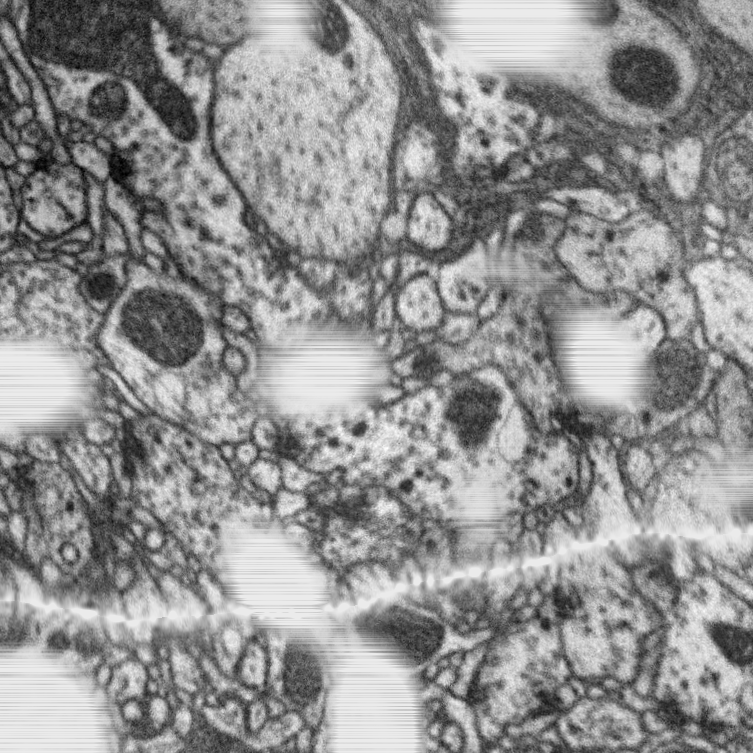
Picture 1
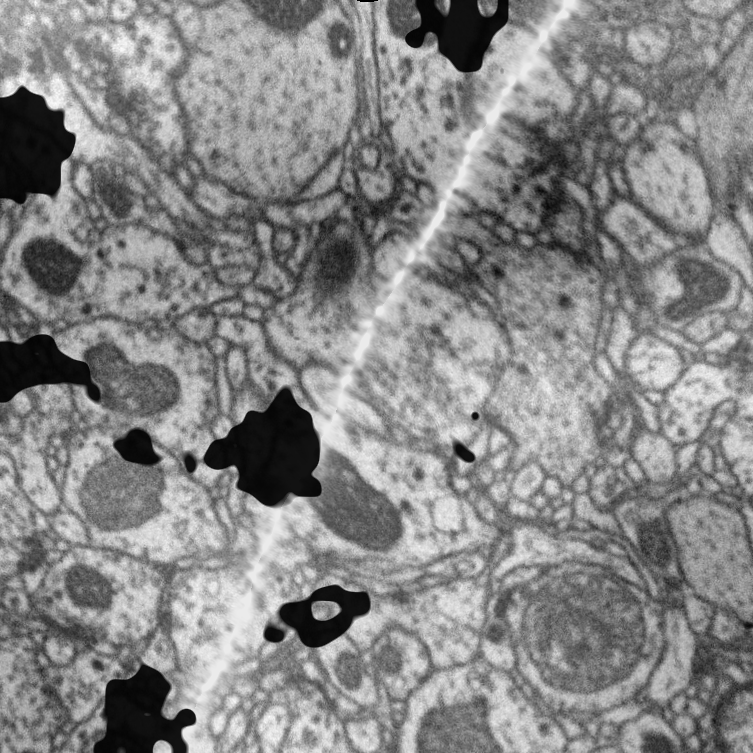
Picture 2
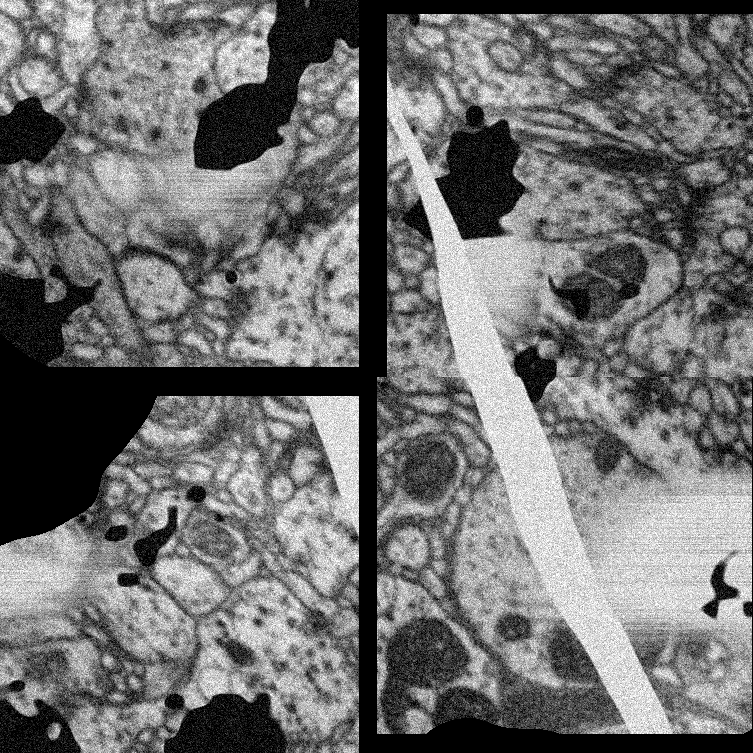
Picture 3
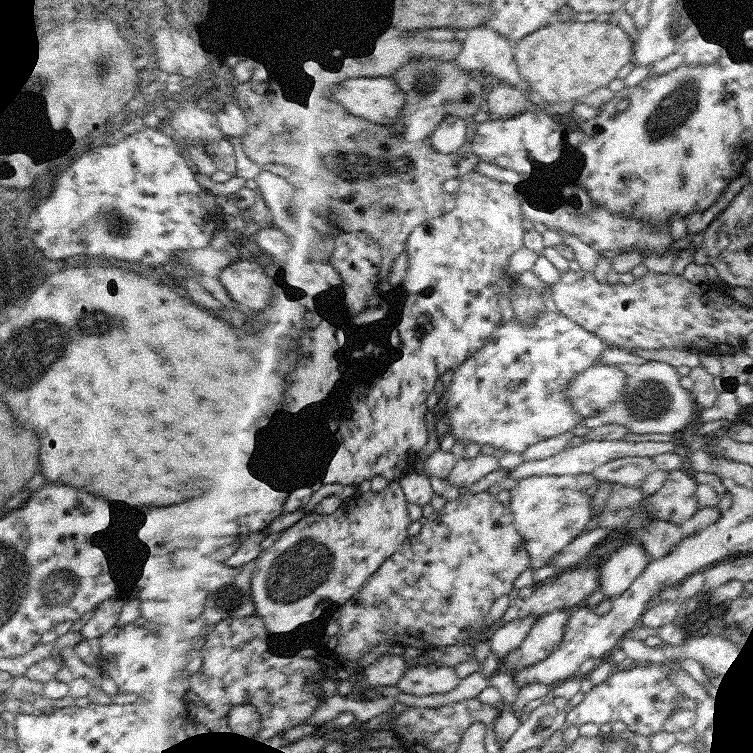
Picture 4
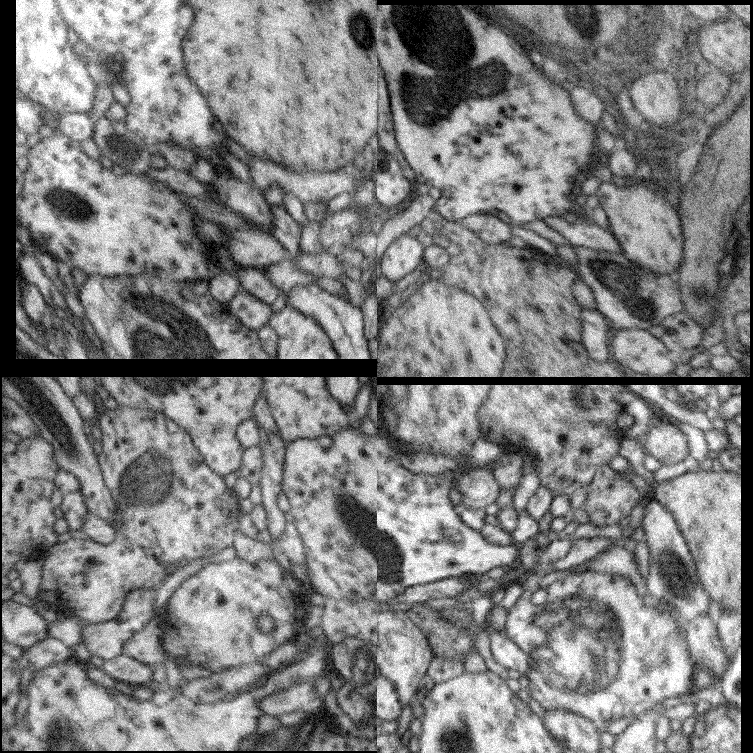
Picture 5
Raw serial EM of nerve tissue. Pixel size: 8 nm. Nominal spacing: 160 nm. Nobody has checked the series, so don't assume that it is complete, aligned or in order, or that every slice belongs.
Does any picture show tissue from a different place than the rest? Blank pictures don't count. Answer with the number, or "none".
none

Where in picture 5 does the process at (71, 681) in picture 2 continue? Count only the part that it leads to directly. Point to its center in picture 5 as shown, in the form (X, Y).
(47, 652)

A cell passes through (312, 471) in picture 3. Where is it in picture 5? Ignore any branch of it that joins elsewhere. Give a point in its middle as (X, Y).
(208, 691)

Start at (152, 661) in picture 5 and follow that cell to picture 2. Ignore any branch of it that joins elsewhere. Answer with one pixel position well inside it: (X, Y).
(159, 658)

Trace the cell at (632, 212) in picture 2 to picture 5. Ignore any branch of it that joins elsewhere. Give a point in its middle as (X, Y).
(585, 234)

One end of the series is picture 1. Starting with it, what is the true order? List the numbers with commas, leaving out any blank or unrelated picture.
1, 4, 3, 5, 2

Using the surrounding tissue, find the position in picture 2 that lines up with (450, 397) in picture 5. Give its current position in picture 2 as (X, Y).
(459, 375)

